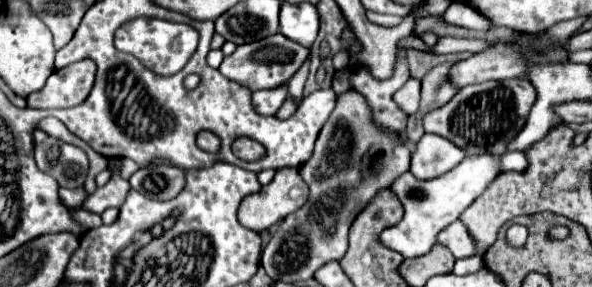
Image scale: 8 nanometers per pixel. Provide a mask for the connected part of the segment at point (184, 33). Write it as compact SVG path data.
M138 17L138 19L126 21L126 25L120 25L116 29L114 45L118 51L134 55L156 75L166 77L166 75L178 73L188 63L190 55L196 51L198 33L190 25L170 23L170 21L162 21L162 19L154 19L154 17Z

